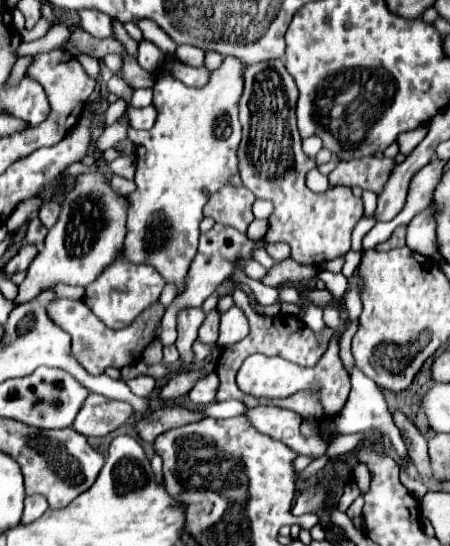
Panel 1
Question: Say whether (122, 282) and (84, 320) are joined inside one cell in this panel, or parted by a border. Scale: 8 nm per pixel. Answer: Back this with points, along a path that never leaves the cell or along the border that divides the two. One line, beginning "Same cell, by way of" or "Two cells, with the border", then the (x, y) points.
Two cells, with the border (82, 299), (84, 304), (105, 325), (108, 325), (108, 328), (116, 330), (129, 326), (148, 306), (159, 301)

